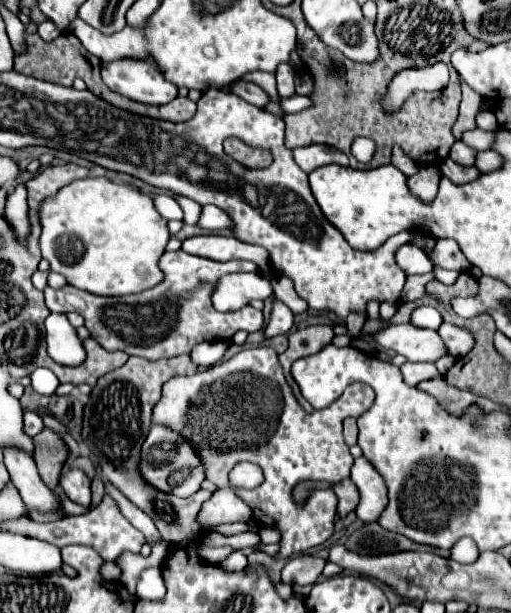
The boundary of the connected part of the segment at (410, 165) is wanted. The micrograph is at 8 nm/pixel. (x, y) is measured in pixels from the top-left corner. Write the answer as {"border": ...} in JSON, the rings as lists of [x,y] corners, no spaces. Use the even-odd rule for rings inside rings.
{"border":[[[393,146],[393,158],[391,158],[391,160],[393,160],[393,164],[395,164],[405,176],[413,176],[413,174],[417,172],[417,166],[419,166],[419,164],[417,164],[413,158],[409,158],[399,146]]]}

